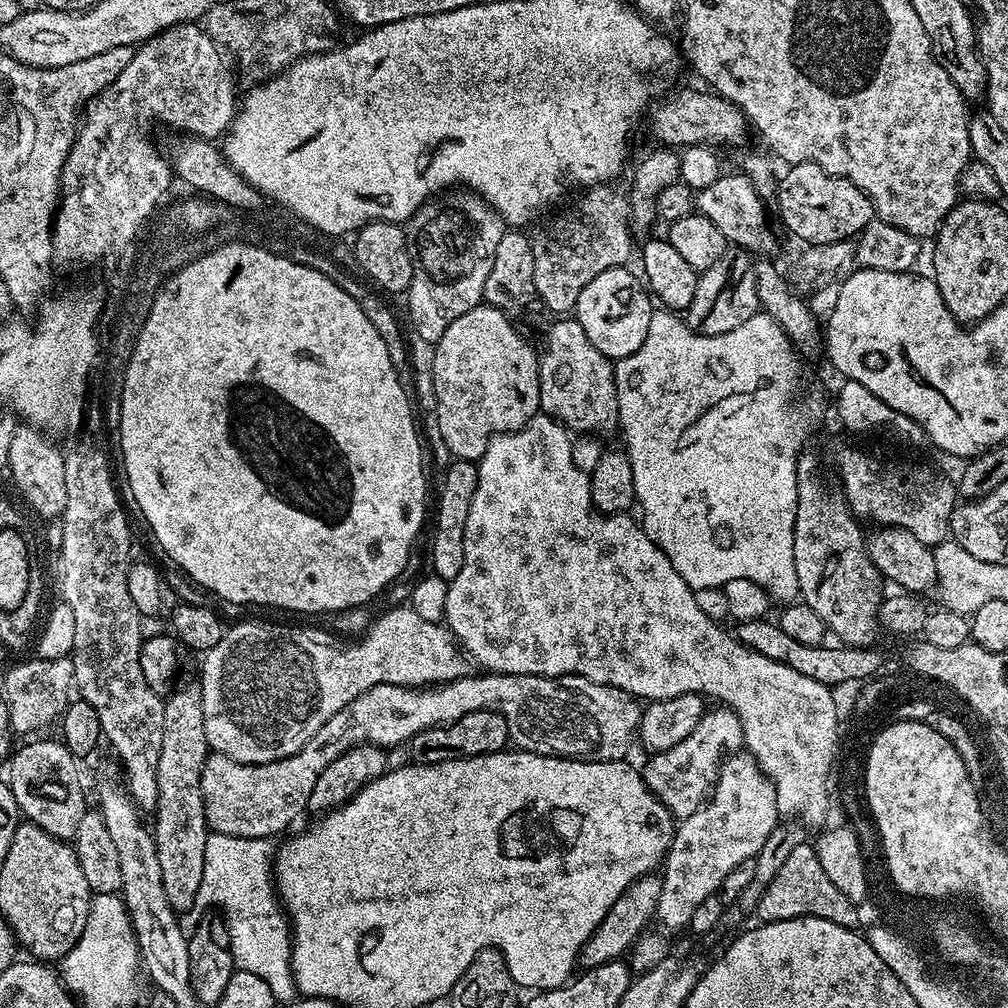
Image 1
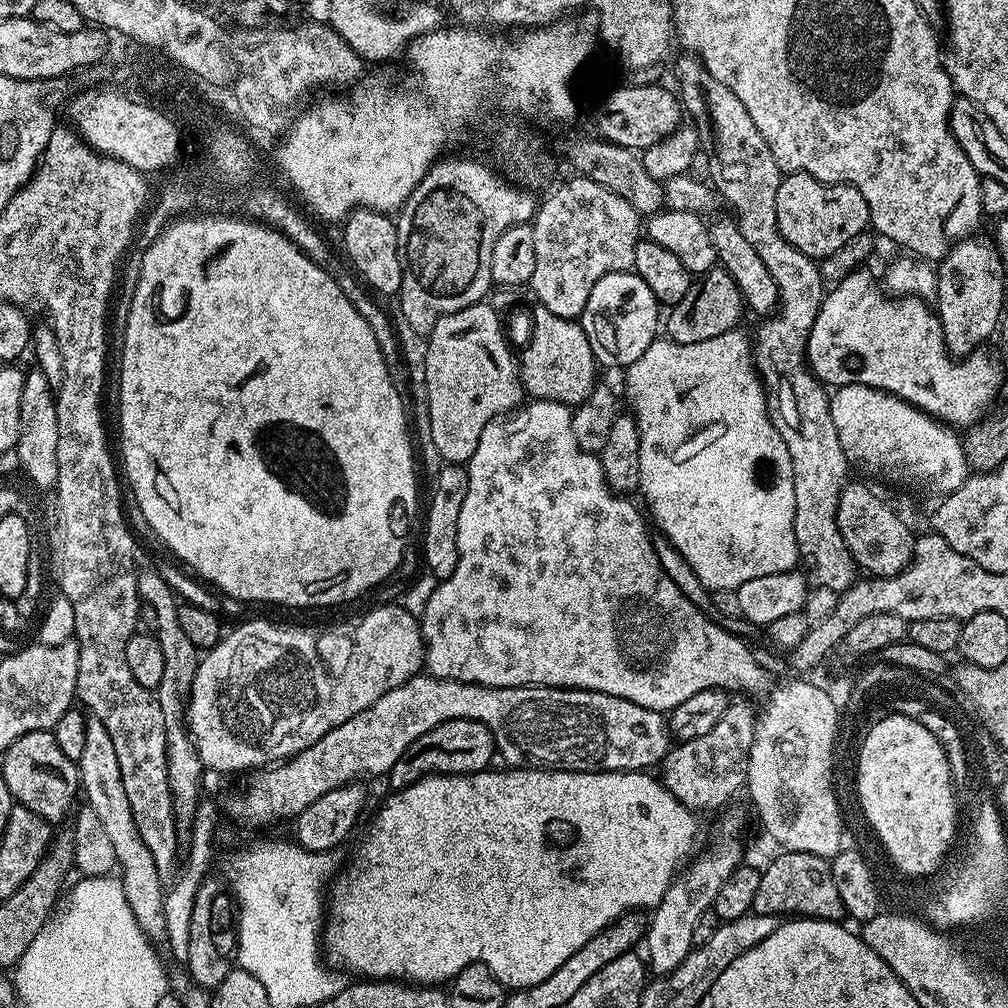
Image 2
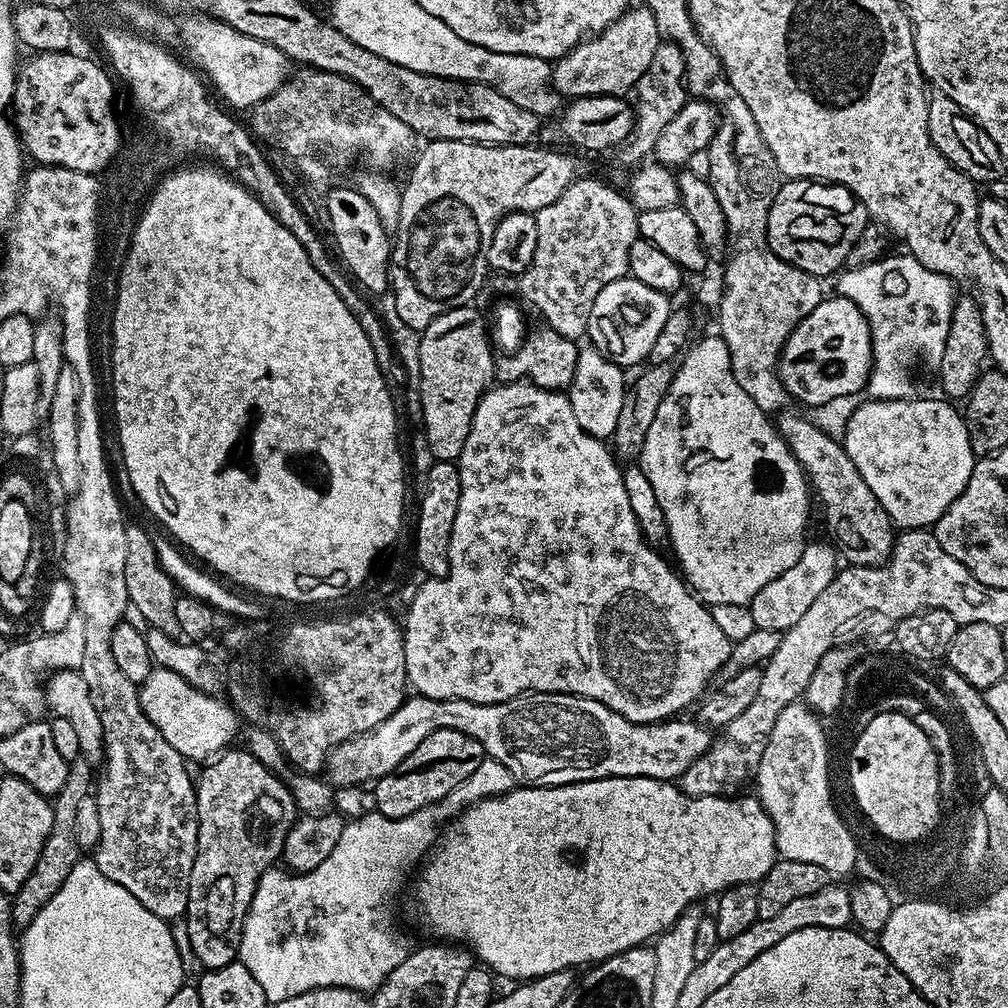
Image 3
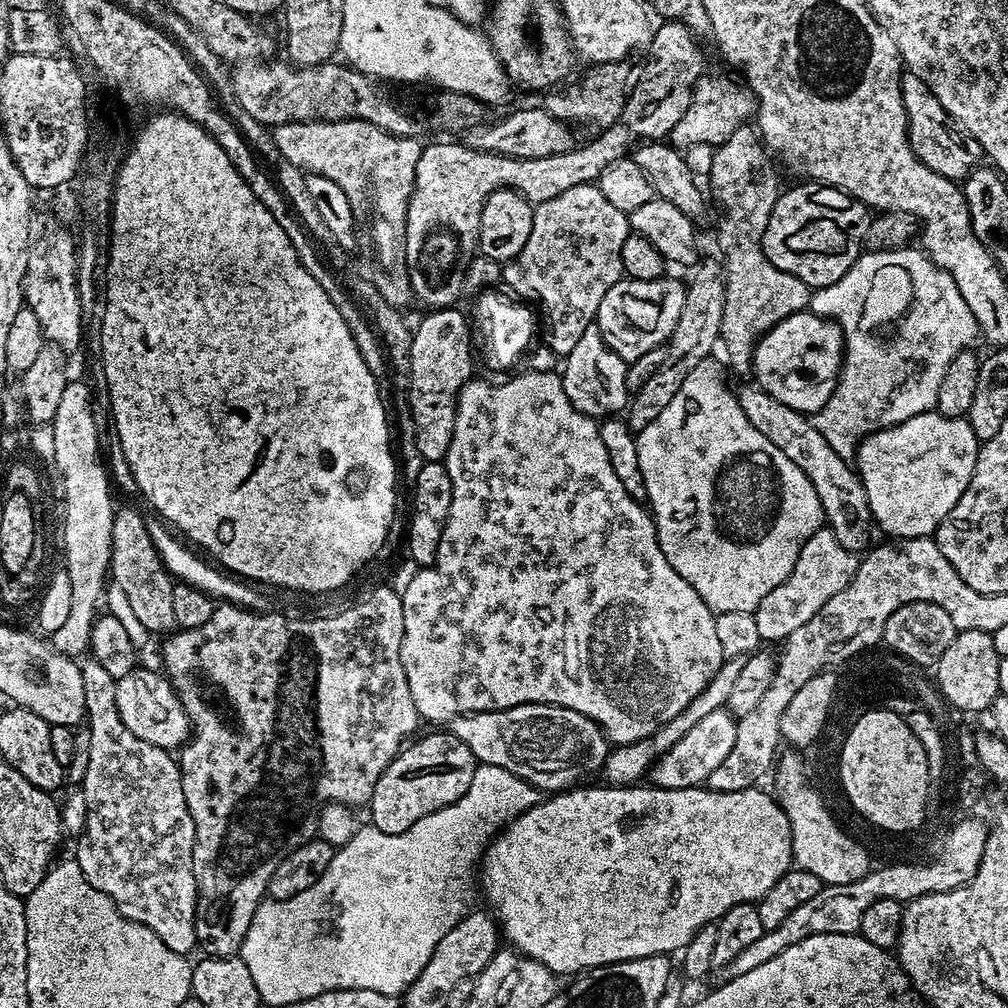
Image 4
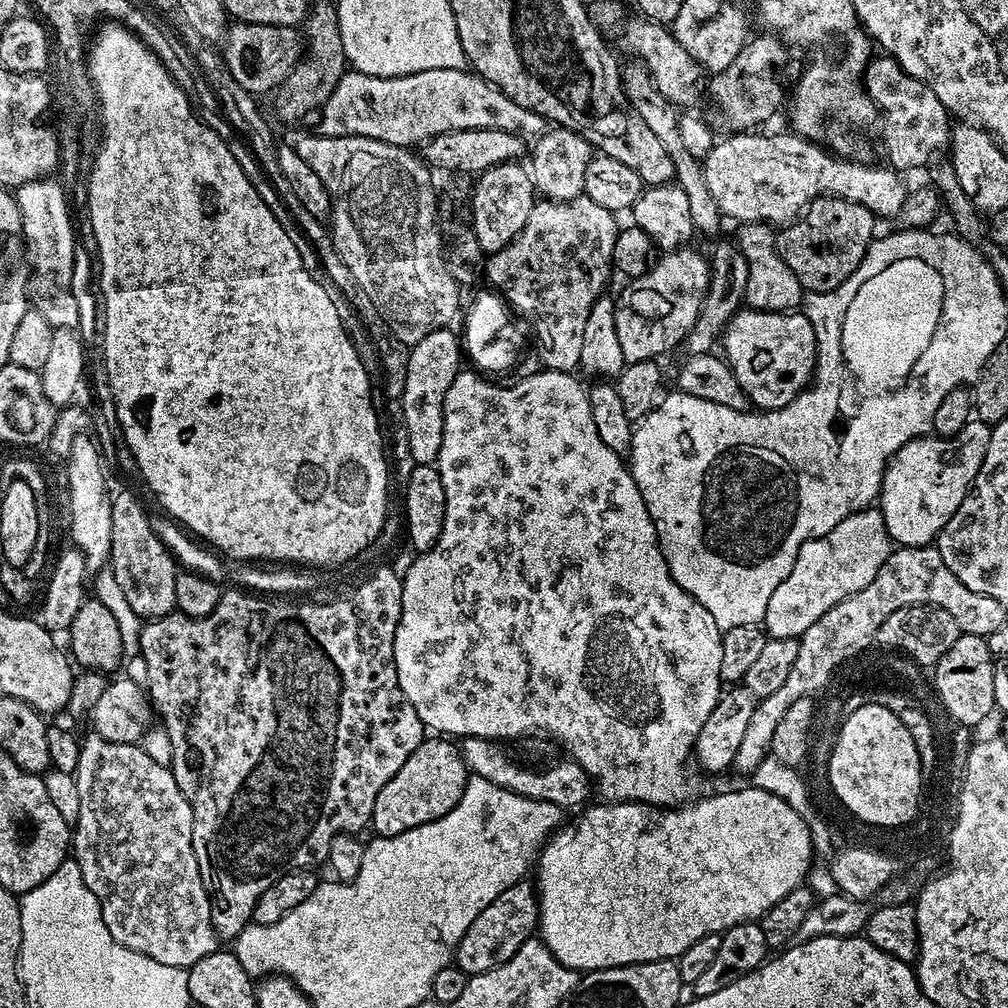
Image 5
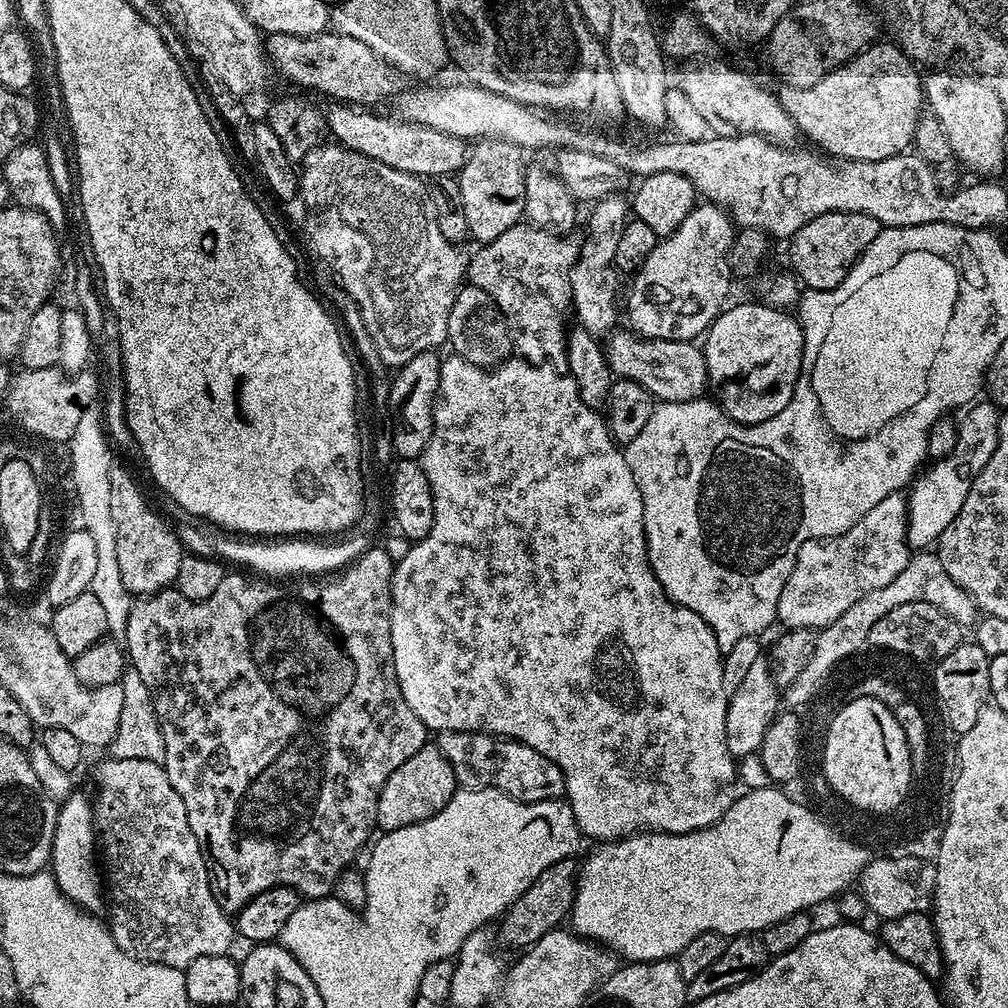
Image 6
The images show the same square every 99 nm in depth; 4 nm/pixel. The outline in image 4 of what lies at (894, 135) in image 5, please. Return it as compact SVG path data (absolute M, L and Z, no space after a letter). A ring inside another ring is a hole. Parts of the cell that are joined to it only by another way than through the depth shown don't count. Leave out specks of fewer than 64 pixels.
M905 75L901 79L900 88L904 92L904 105L908 115L908 141L914 154L926 166L930 166L934 174L942 174L957 182L963 181L972 169L977 167L979 160L976 159L981 159L980 143L948 115L942 102L934 98L934 94L926 86L926 82L922 82L922 78Z

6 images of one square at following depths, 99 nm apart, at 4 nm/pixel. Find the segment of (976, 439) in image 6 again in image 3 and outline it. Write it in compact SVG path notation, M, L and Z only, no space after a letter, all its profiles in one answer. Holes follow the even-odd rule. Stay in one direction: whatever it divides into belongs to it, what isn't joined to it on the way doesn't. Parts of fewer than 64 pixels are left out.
M944 398L916 399L865 399L865 404L858 405L849 414L848 421L844 424L844 436L842 435L846 454L850 454L850 462L858 466L862 482L870 486L870 494L878 498L882 510L886 510L893 525L900 530L927 529L935 525L936 520L942 518L944 511L954 502L954 498L962 494L966 482L970 482L972 468L978 459L970 446L968 425L964 423L961 409L955 403Z

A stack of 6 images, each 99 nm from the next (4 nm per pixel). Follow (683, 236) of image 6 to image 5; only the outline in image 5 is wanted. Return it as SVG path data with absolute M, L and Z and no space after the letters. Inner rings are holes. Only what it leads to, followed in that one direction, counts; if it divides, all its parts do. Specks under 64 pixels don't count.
M685 246L661 255L653 263L645 276L637 276L621 290L620 296L615 297L616 313L614 314L614 326L618 330L618 343L622 346L622 354L625 361L656 360L663 352L671 348L680 348L688 336L690 326L698 318L698 310L704 301L704 295L708 289L708 277L710 264L700 252L691 252L691 247Z

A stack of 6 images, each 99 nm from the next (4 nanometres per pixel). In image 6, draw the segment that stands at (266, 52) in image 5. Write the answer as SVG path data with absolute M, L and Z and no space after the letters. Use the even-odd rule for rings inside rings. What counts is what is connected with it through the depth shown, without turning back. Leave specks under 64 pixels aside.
M325 30L319 36L295 36L294 34L271 34L266 40L268 63L276 68L292 84L300 88L309 88L312 92L321 92L324 96L333 96L336 102L343 102L349 106L376 106L383 100L399 97L405 91L405 77L396 67L374 54L366 42L358 42L358 38L341 36L335 30Z

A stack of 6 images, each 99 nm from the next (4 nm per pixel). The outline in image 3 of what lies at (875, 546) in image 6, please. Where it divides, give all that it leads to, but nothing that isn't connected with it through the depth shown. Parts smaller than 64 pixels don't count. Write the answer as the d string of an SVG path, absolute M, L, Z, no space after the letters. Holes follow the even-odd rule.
M805 543L804 553L796 559L794 566L790 566L786 574L778 574L774 582L766 582L766 586L762 586L758 594L754 594L750 607L757 628L783 634L790 626L794 626L798 618L802 618L802 614L810 610L814 598L818 598L818 594L822 594L822 590L826 590L826 586L830 586L830 582L836 577L836 560L838 561L838 553L831 543Z

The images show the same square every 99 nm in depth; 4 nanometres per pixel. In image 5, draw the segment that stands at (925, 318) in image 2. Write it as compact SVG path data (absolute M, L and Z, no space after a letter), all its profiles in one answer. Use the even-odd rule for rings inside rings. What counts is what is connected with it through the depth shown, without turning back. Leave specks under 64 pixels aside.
M741 310L733 316L724 329L722 348L723 359L727 360L738 386L748 396L749 405L760 410L784 408L798 393L811 385L816 371L816 335L814 326L800 310L787 312L761 312L759 310Z

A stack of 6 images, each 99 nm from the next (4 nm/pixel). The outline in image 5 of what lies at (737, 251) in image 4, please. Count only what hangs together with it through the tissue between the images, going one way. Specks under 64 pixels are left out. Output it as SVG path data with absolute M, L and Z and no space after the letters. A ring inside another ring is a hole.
M740 224L737 229L734 240L739 244L748 263L744 304L749 309L761 312L787 312L799 309L806 293L798 278L794 278L794 270L790 270L790 266L786 266L786 262L780 256L777 233L767 224Z

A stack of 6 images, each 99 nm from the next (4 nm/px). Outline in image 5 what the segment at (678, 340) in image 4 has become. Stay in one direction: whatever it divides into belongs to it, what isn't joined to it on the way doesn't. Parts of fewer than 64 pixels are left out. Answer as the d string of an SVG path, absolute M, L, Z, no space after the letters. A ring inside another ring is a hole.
M720 238L715 241L716 249L710 252L710 275L708 289L704 295L702 306L698 310L698 318L694 326L690 326L688 336L683 342L683 347L688 356L697 356L703 352L712 352L717 347L718 341L723 337L724 329L728 327L733 316L741 311L744 304L744 291L748 277L748 263L742 254L739 244L731 239Z

